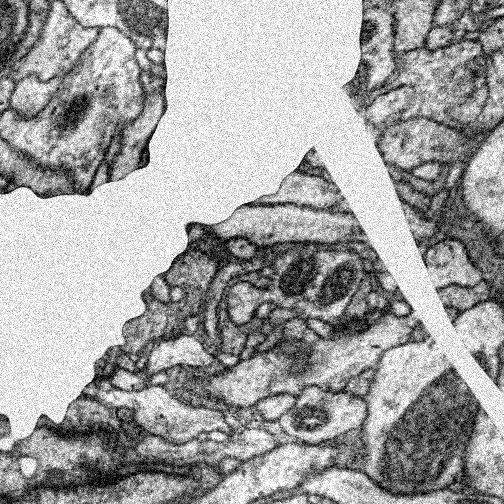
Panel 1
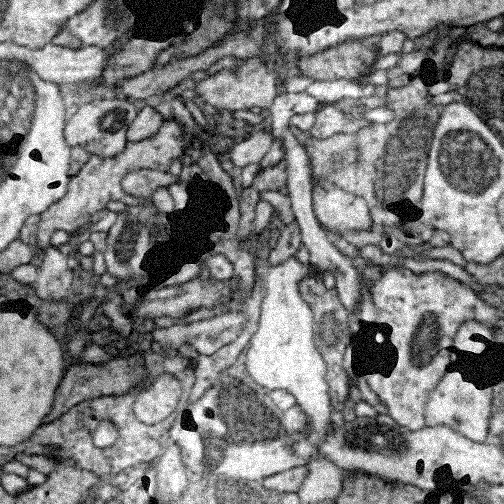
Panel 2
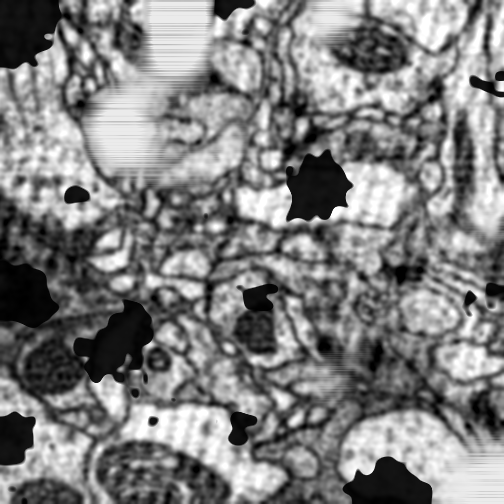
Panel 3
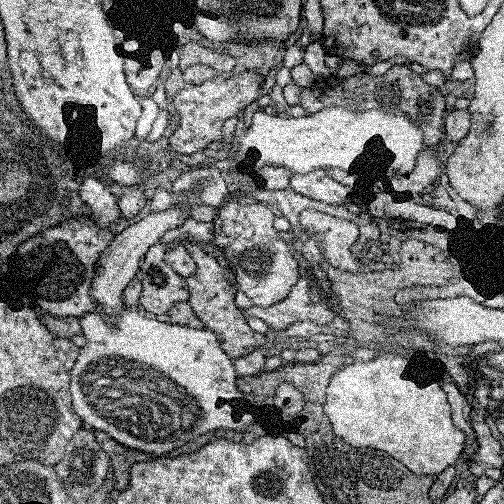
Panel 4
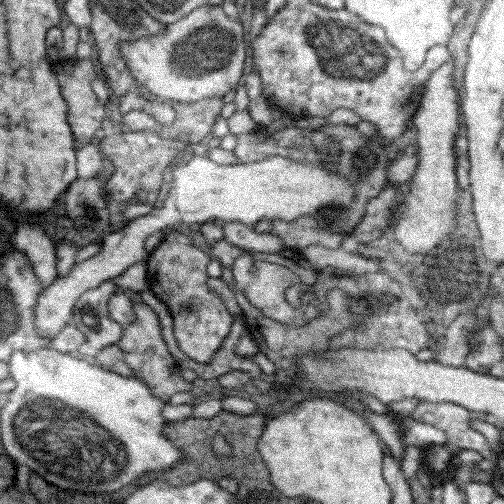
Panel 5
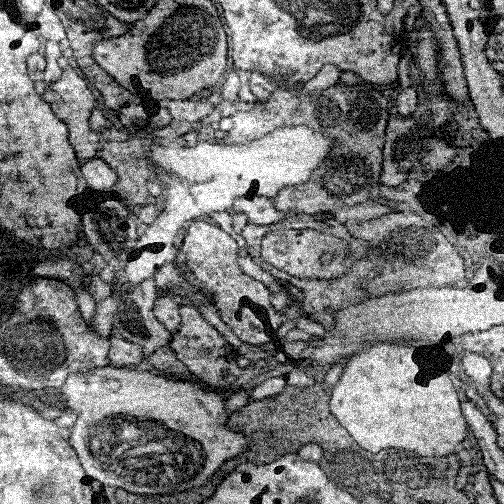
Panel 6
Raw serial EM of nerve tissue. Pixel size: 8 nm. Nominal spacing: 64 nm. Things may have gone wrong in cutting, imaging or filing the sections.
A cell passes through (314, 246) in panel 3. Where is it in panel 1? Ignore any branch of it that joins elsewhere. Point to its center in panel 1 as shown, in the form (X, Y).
(242, 249)

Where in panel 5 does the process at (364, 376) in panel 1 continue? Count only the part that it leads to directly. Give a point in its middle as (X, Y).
(112, 357)

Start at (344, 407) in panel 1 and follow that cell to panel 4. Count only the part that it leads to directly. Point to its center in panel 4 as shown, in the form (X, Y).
(162, 287)

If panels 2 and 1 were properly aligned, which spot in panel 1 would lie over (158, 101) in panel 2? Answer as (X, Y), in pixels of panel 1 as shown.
(255, 424)

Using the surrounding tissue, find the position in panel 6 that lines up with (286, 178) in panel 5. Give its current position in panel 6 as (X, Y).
(293, 144)

